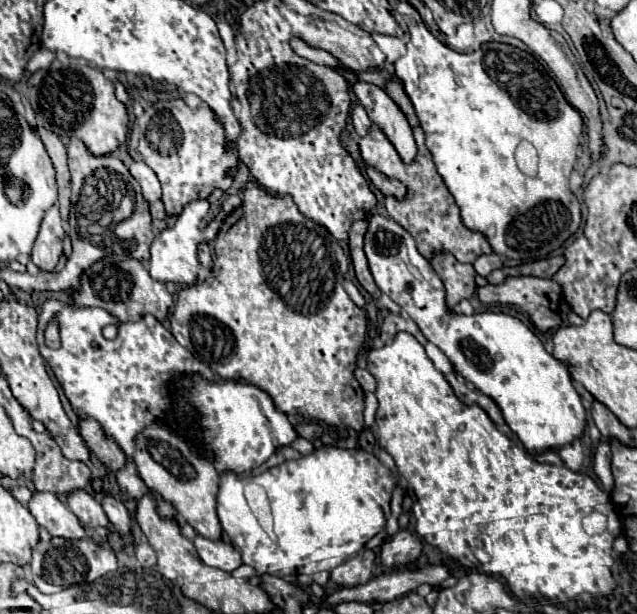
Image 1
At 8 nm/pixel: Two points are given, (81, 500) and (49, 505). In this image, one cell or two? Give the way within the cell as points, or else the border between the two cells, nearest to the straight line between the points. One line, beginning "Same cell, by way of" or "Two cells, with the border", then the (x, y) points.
Two cells, with the border (64, 501), (66, 506), (77, 516), (77, 519), (79, 519), (81, 525), (89, 532)

